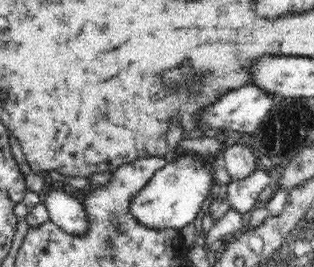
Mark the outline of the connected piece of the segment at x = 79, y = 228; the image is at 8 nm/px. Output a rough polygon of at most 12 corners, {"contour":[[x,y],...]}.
{"contour":[[57,185],[44,190],[50,221],[69,235],[81,235],[90,222],[83,202]]}

